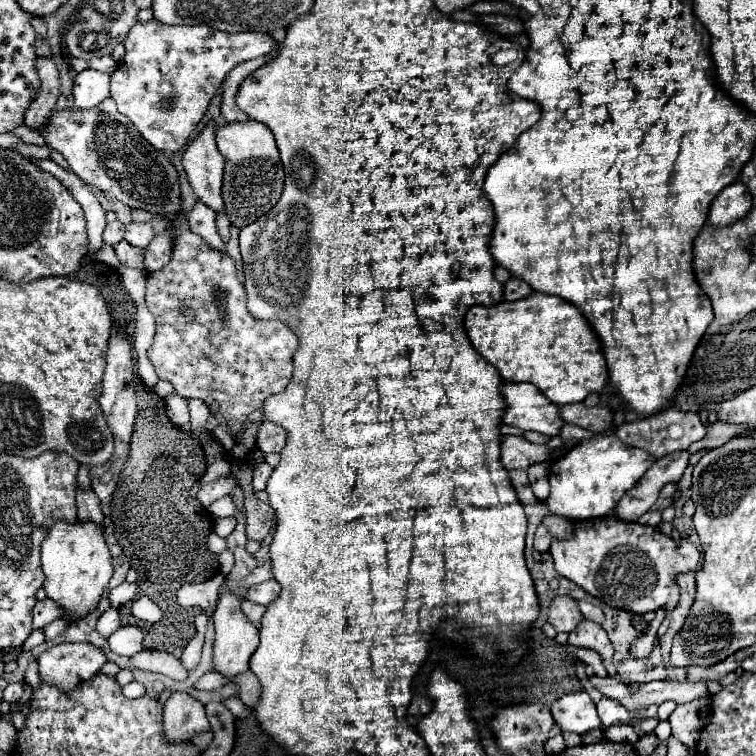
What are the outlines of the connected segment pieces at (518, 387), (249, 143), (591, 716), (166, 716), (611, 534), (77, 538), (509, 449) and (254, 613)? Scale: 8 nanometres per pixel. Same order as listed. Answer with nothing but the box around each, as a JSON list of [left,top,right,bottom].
[[501,382,563,436],[217,120,283,228],[551,692,603,732],[163,692,209,742],[549,520,699,614],[41,520,113,622],[501,436,551,470],[241,600,265,626]]

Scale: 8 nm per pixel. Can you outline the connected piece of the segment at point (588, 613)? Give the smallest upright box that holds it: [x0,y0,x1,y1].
[579,602,605,624]

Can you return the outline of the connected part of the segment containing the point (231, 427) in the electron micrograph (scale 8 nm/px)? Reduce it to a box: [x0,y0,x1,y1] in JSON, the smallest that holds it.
[145,230,299,462]

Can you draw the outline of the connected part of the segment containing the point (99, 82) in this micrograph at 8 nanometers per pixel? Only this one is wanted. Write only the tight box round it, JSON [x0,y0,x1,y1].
[73,70,109,108]

